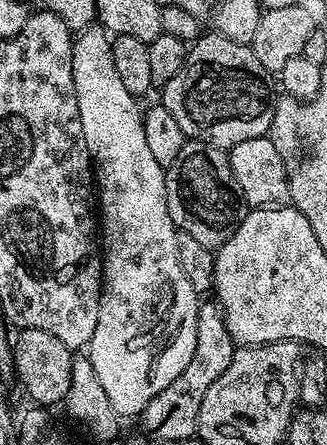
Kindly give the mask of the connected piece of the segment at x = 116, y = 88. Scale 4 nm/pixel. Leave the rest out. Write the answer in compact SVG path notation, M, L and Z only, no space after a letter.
M90 26L76 33L73 42L73 77L75 78L75 98L79 102L79 118L83 122L83 138L91 157L92 167L95 169L95 188L99 193L99 228L103 233L103 283L101 286L101 300L99 301L99 322L95 322L95 334L87 345L87 355L91 366L95 368L95 375L107 394L107 402L115 409L118 417L140 417L141 412L159 394L159 390L167 390L183 369L187 362L191 362L191 354L195 354L195 326L197 325L197 309L199 307L199 294L191 290L191 282L187 282L187 274L183 274L183 266L179 262L177 253L177 227L173 225L171 214L167 210L167 198L165 197L165 169L155 162L150 148L147 146L147 138L143 134L143 108L138 97L133 96L127 90L123 90L123 81L115 70L115 58L113 57L113 40L110 33L101 26Z

